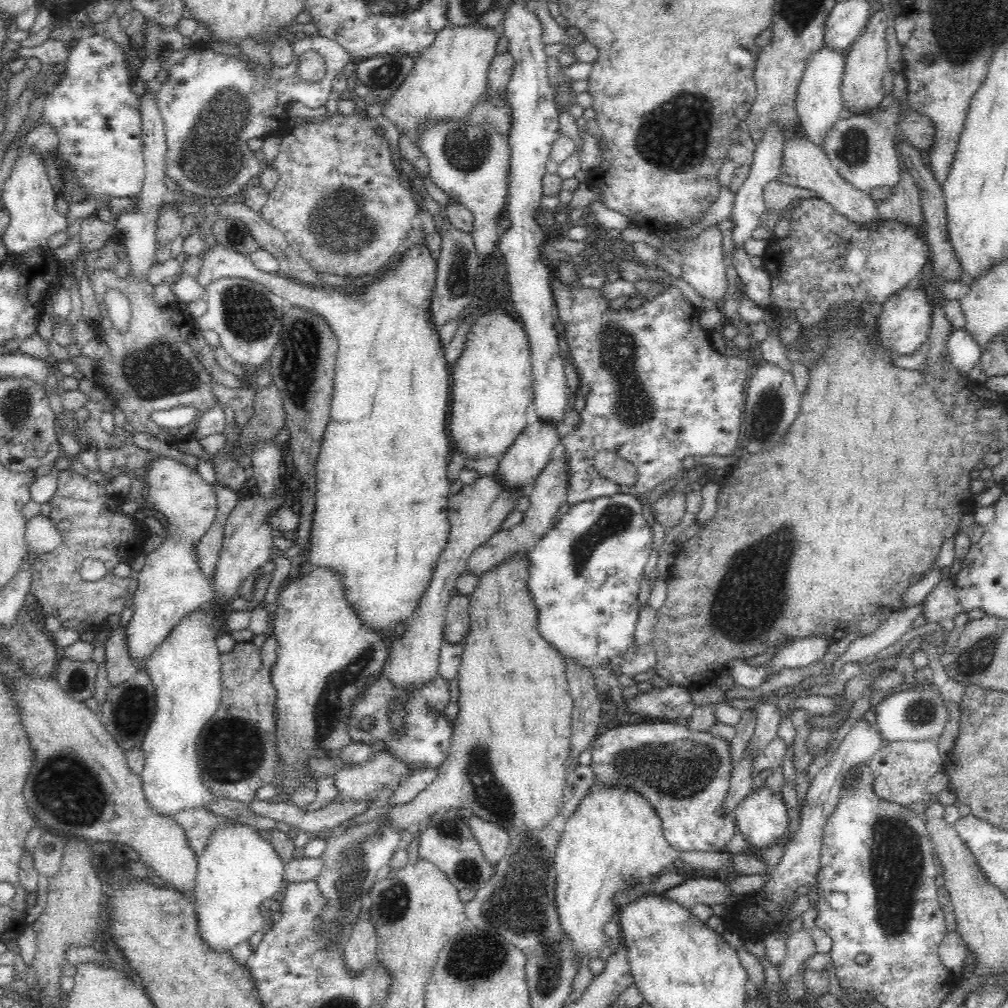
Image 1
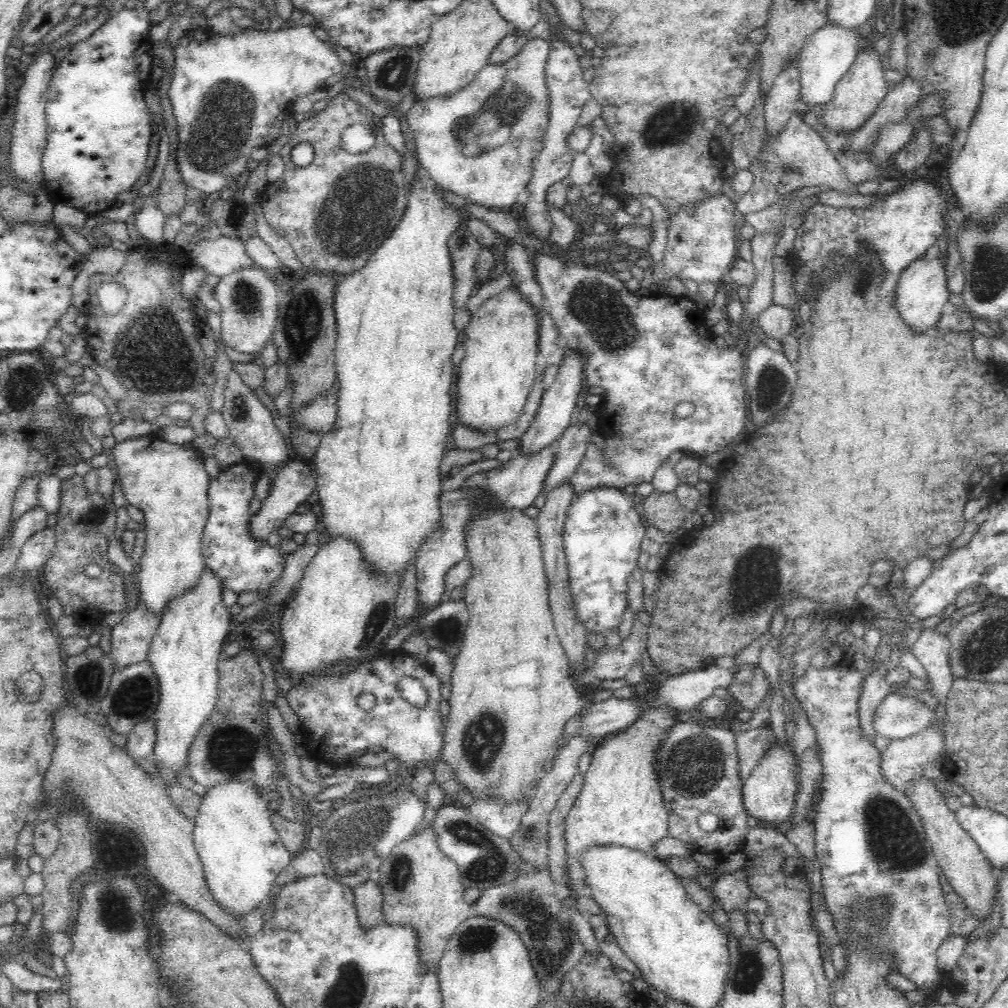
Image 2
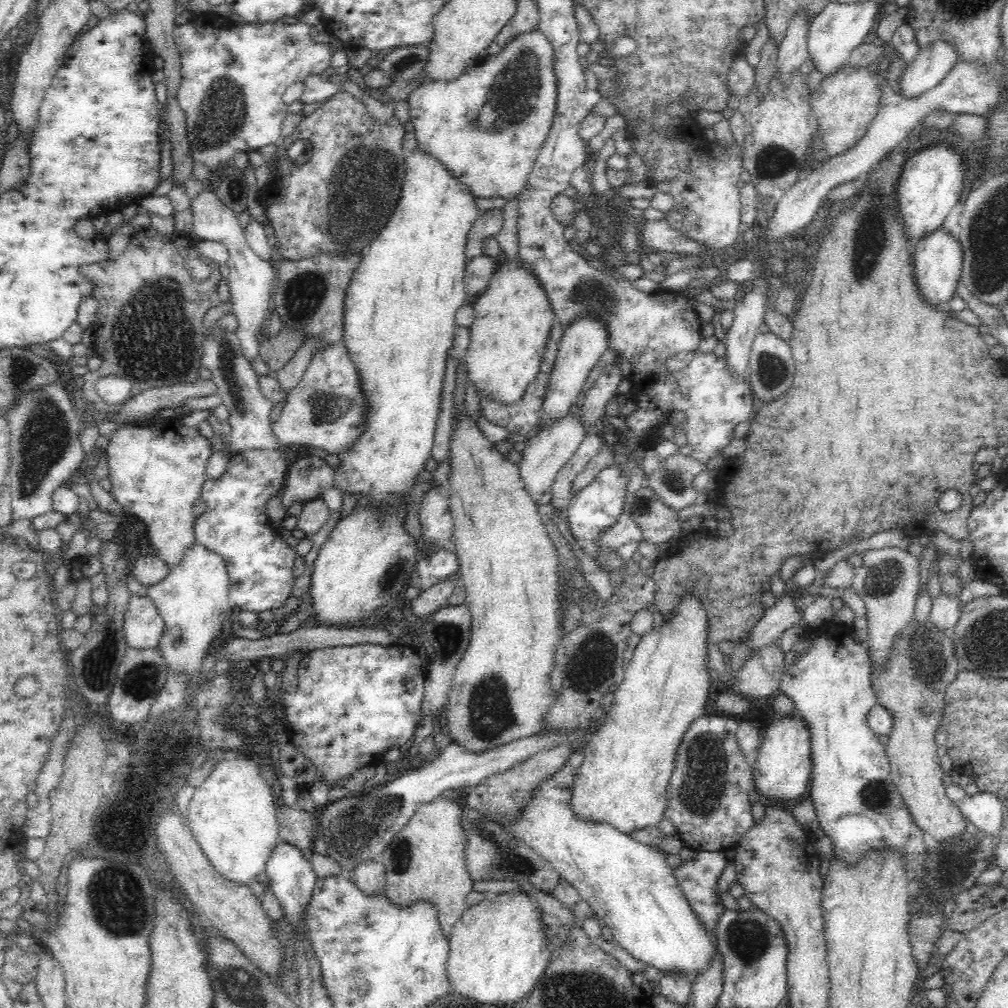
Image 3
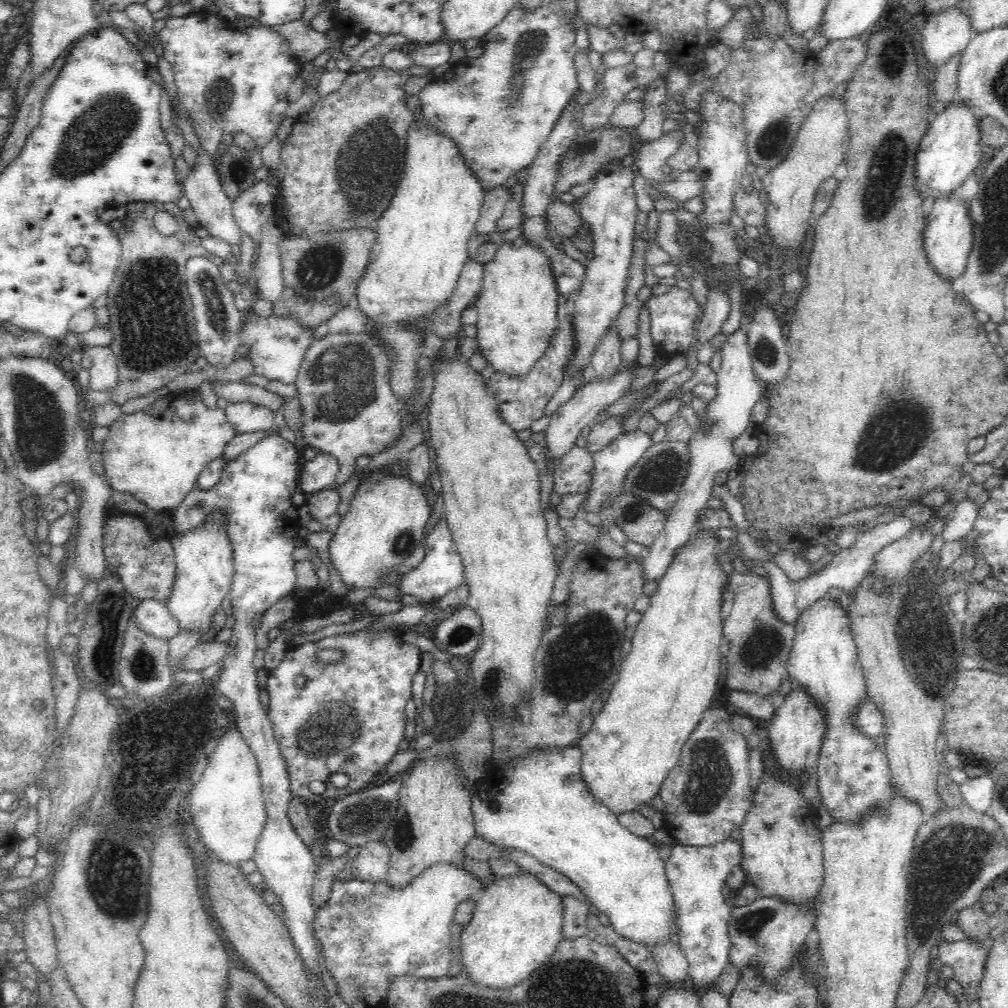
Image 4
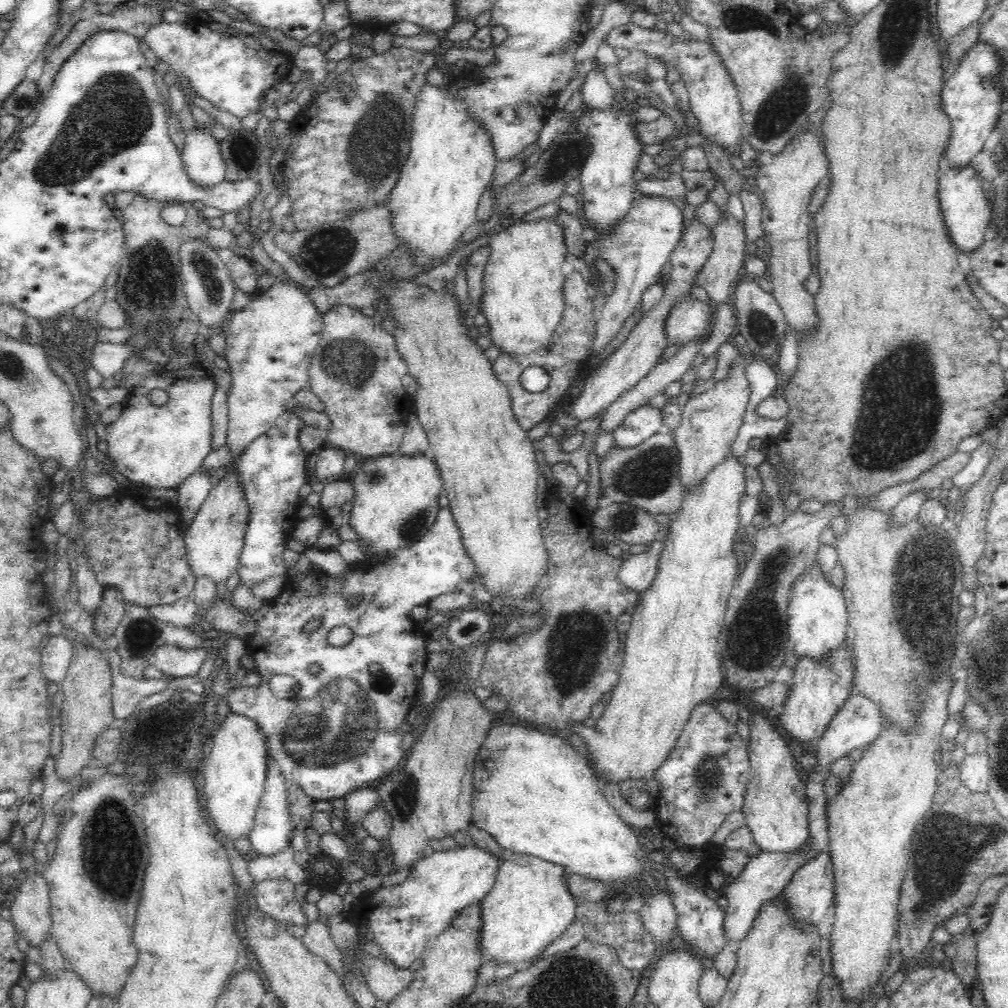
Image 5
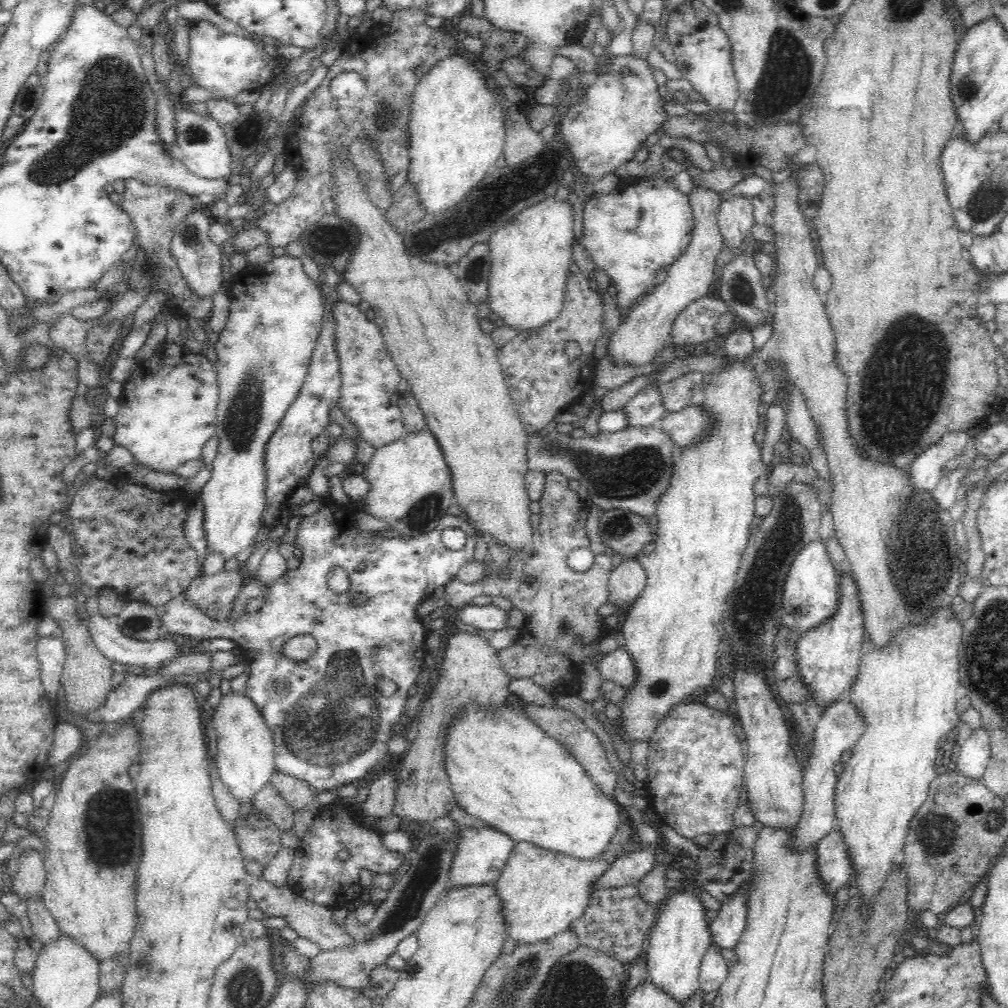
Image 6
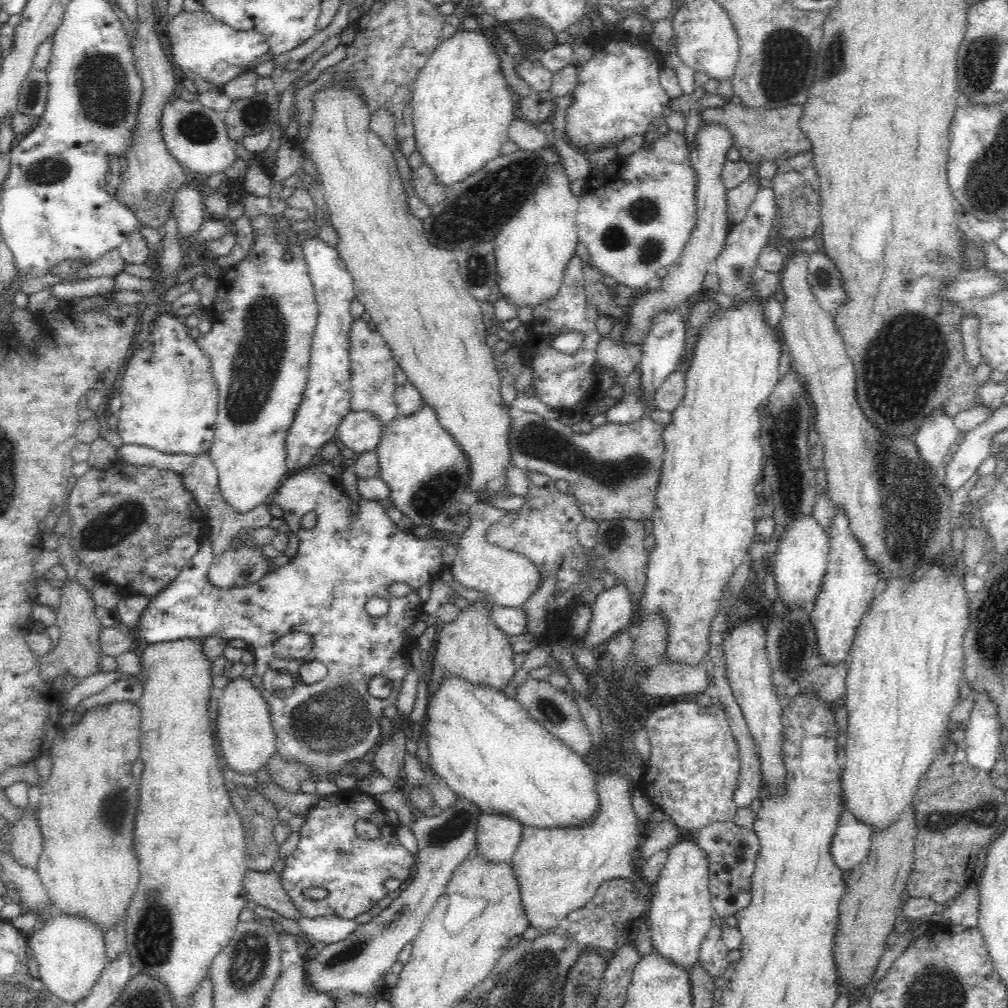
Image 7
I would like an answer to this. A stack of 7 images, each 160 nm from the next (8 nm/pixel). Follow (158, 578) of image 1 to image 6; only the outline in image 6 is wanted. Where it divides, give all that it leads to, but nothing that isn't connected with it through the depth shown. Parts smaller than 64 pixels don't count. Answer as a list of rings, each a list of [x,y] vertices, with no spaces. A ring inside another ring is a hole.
[[[178,343],[160,344],[153,356],[139,363],[134,374],[124,383],[115,416],[116,431],[111,437],[116,446],[124,446],[132,454],[135,464],[155,472],[176,474],[182,464],[201,458],[206,441],[215,434],[218,401],[217,372],[206,355],[190,351]]]

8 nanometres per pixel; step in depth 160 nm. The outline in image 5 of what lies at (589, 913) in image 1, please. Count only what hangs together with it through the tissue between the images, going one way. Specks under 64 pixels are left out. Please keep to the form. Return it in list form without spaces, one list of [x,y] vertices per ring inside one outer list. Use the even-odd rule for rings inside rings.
[[[730,455],[726,458],[726,462],[722,462],[720,466],[716,466],[716,468],[706,476],[706,480],[704,480],[696,490],[690,490],[690,494],[686,494],[683,498],[680,512],[676,512],[676,514],[672,516],[673,521],[671,522],[670,534],[668,534],[665,540],[654,582],[652,582],[652,585],[646,591],[642,592],[641,601],[635,606],[636,609],[632,614],[631,626],[627,631],[627,638],[625,640],[623,662],[619,668],[618,684],[609,691],[604,701],[602,715],[596,719],[592,728],[586,727],[581,723],[572,723],[570,726],[570,732],[583,739],[584,745],[586,745],[585,757],[588,766],[592,768],[594,776],[596,776],[603,785],[606,783],[616,783],[616,785],[618,785],[625,780],[642,780],[647,782],[648,779],[654,778],[658,767],[669,757],[671,750],[675,747],[676,741],[682,736],[682,732],[684,732],[684,728],[686,728],[686,723],[694,707],[700,703],[713,702],[722,686],[725,671],[723,662],[717,651],[717,646],[722,630],[722,623],[725,619],[730,590],[733,588],[737,572],[736,554],[734,554],[732,544],[734,544],[734,537],[740,536],[738,526],[740,499],[743,493],[746,492],[744,468],[744,459],[737,462],[737,460]]]

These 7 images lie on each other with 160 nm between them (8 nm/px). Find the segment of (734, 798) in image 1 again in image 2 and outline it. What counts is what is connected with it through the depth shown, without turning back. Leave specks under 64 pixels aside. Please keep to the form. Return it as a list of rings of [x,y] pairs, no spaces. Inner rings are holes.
[[[772,725],[768,728],[746,730],[736,734],[735,743],[737,744],[738,755],[738,775],[743,782],[752,774],[754,767],[760,762],[763,754],[769,749],[768,739],[773,733]]]

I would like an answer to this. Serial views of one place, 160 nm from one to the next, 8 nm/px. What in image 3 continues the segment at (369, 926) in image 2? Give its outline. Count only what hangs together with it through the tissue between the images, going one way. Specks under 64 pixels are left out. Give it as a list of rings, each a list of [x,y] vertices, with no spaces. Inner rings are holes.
[[[382,860],[361,862],[347,876],[364,895],[374,896],[385,892],[387,880]]]

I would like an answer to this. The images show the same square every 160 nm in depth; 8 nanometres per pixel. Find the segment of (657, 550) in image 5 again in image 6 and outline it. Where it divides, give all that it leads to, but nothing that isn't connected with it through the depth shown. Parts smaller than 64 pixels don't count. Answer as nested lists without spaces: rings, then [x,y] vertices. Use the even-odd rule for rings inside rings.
[[[634,559],[623,561],[612,569],[609,576],[610,603],[618,604],[627,609],[644,591],[647,584],[646,570]]]

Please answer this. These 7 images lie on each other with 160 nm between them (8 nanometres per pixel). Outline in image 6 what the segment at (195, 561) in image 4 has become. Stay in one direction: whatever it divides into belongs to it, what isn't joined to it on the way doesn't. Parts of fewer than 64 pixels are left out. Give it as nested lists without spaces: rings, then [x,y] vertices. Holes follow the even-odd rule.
[[[290,255],[276,256],[264,266],[246,265],[237,275],[234,276],[234,285],[228,290],[230,301],[230,315],[224,326],[224,330],[219,333],[218,342],[215,343],[215,350],[218,357],[218,366],[215,368],[217,372],[219,401],[217,404],[217,427],[215,434],[218,435],[220,446],[218,446],[218,456],[213,461],[213,472],[211,478],[201,489],[201,498],[203,501],[204,514],[204,533],[206,534],[206,551],[208,553],[220,553],[224,557],[224,562],[236,558],[240,552],[250,547],[253,543],[259,529],[261,528],[261,515],[265,510],[265,489],[267,479],[265,474],[265,447],[268,438],[274,434],[274,430],[278,428],[282,417],[289,406],[298,398],[302,385],[304,384],[311,356],[316,346],[318,335],[325,317],[325,308],[323,307],[323,297],[318,291],[318,285],[312,281],[302,267],[301,256],[292,257]]]

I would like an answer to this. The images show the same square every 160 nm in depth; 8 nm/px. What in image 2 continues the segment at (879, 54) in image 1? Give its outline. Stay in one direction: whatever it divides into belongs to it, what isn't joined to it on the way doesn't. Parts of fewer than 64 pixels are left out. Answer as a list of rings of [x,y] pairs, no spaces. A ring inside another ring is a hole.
[[[871,43],[870,46],[858,52],[850,70],[838,81],[832,102],[824,108],[824,116],[819,118],[826,128],[839,128],[844,132],[860,128],[874,113],[874,110],[878,109],[884,97],[889,93],[884,79],[883,59],[875,49],[874,43]]]

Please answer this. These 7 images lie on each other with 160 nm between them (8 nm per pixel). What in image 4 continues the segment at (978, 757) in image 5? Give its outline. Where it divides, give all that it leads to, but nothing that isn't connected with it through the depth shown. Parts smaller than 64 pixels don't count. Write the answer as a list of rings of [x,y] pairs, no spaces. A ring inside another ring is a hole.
[[[986,774],[979,778],[966,779],[960,786],[963,802],[970,809],[978,813],[986,813],[991,810],[995,782],[994,778]]]

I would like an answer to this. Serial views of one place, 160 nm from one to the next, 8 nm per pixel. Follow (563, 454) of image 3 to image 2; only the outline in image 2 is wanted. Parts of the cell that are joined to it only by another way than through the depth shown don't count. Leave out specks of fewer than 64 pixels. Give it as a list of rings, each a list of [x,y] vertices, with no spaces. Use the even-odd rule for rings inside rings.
[[[555,445],[538,451],[534,456],[523,456],[515,451],[514,457],[505,464],[488,472],[472,474],[457,490],[443,492],[440,498],[442,526],[425,540],[414,562],[418,591],[418,604],[412,616],[414,632],[406,640],[402,640],[399,647],[408,657],[422,664],[427,661],[431,646],[427,643],[427,625],[422,625],[422,620],[433,608],[447,599],[445,576],[457,562],[467,558],[466,535],[470,522],[474,522],[474,518],[478,518],[482,512],[492,512],[496,508],[501,508],[502,512],[502,510],[524,510],[532,506],[535,498],[542,494],[543,483],[555,460],[555,451]]]

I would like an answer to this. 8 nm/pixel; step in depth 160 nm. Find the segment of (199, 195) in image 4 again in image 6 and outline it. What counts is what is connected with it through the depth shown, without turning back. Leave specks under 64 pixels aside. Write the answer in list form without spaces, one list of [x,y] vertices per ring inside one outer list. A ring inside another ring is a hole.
[[[191,110],[176,111],[175,129],[181,148],[181,161],[194,175],[208,180],[224,179],[230,175],[231,156],[222,126],[214,118],[204,118]]]

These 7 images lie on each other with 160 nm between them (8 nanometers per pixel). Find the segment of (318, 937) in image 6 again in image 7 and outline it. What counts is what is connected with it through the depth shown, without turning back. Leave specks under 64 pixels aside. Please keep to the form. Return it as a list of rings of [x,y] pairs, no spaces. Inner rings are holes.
[[[248,869],[243,878],[243,887],[248,900],[258,906],[264,906],[284,918],[295,921],[304,916],[288,896],[280,874],[274,869],[262,872]]]

